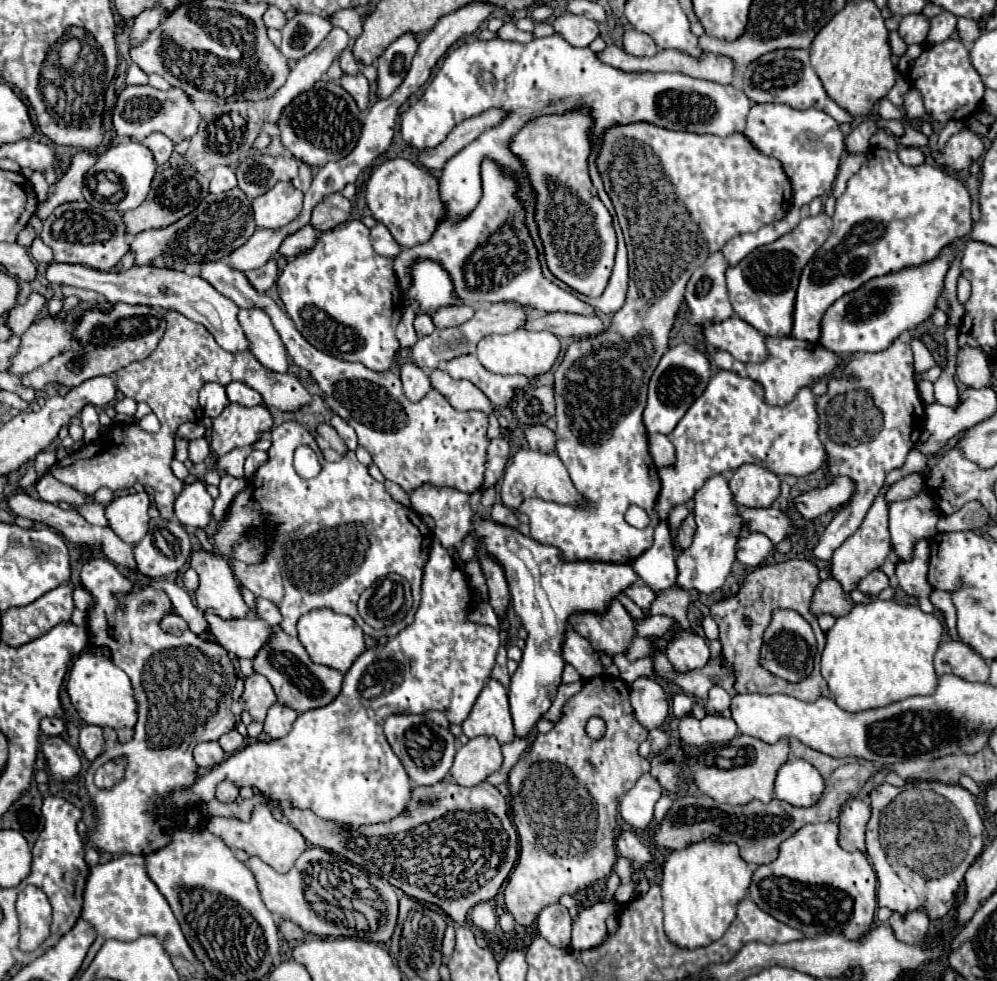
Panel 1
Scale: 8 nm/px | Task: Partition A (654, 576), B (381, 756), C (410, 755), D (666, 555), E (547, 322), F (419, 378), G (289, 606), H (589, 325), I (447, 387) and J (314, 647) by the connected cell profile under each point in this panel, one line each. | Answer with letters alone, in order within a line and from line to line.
A D
B
C
E H
F
G
I
J

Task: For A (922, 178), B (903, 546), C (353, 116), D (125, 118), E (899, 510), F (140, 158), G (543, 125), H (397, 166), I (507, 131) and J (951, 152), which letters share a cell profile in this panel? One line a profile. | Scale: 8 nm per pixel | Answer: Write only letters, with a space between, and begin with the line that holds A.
A
B E
C
D
F
G
H
I
J

